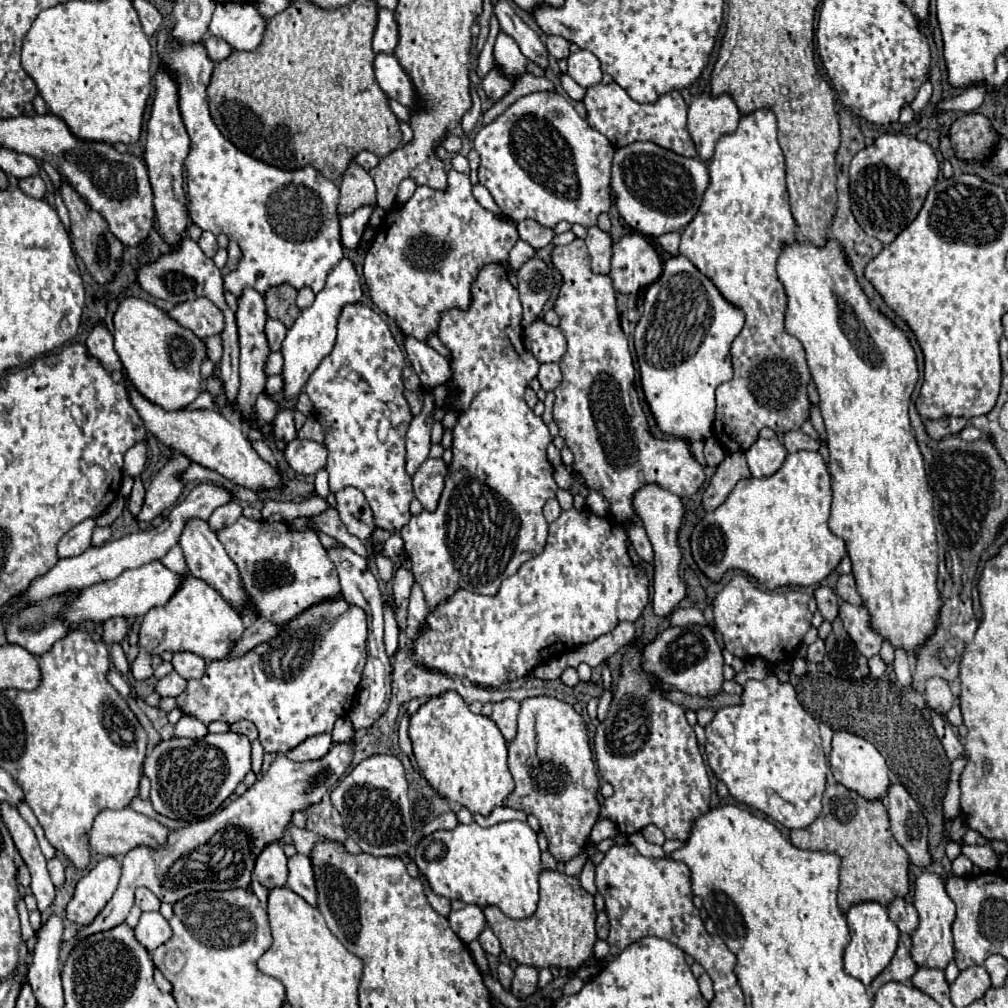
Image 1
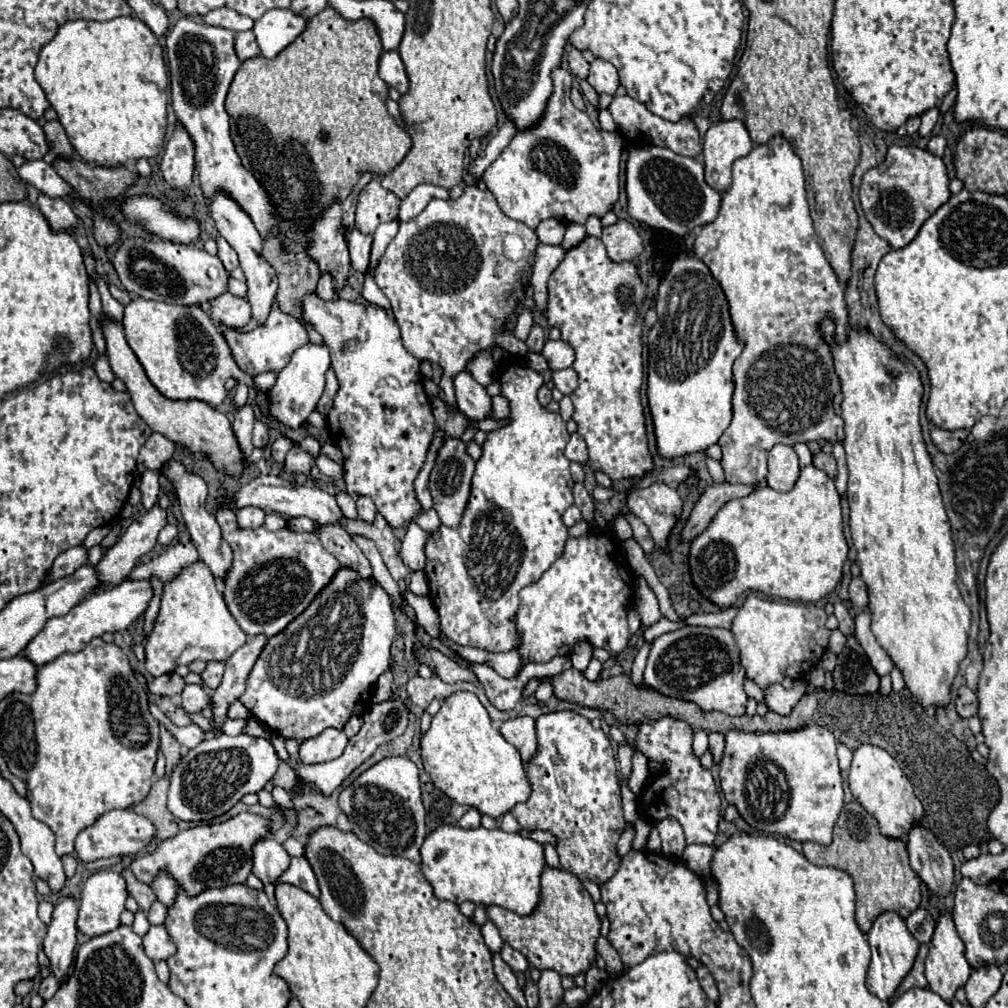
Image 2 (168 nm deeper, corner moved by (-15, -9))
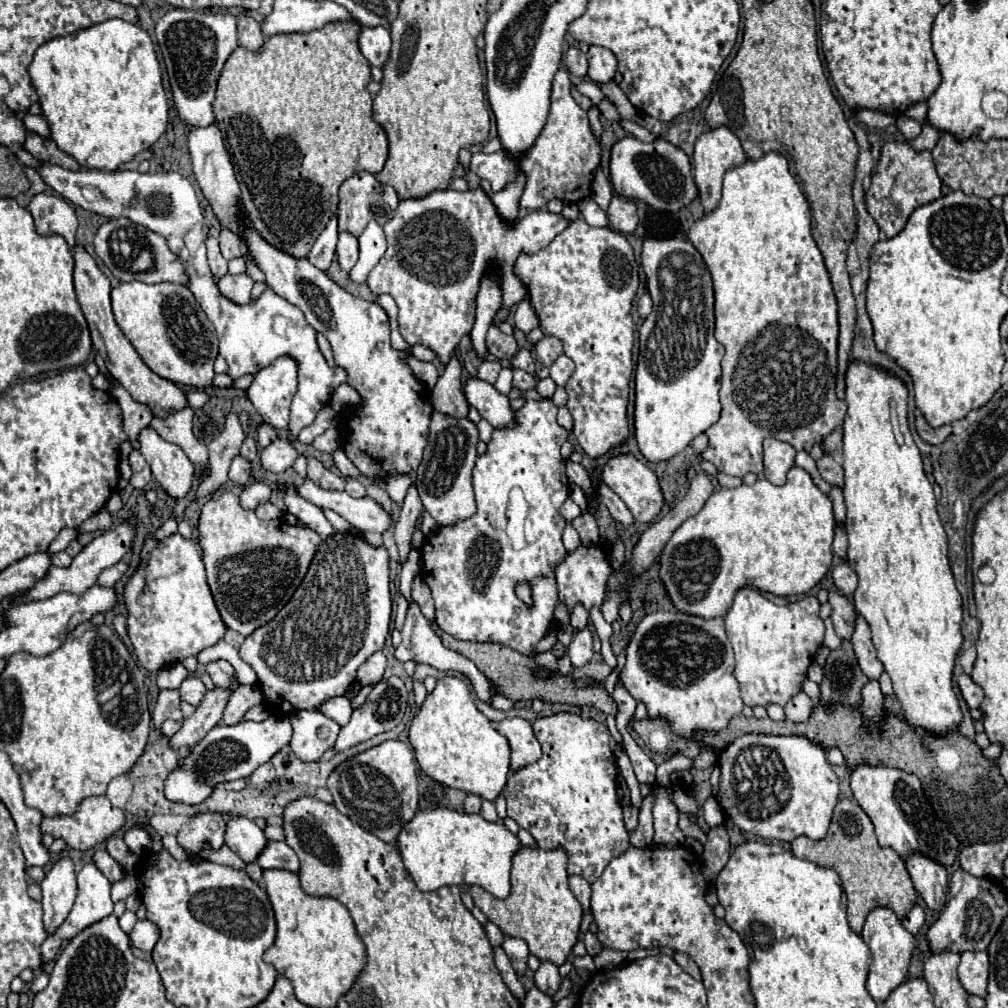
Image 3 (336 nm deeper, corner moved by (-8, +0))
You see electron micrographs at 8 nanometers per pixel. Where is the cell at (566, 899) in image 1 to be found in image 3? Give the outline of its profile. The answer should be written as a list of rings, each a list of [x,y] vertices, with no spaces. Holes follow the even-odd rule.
[[[522,847],[514,855],[512,865],[512,891],[508,899],[496,899],[478,885],[470,887],[474,905],[500,927],[508,937],[518,937],[528,943],[532,955],[540,961],[548,959],[554,965],[562,965],[572,953],[582,921],[582,907],[568,885],[568,855],[562,849],[544,851],[540,847]]]

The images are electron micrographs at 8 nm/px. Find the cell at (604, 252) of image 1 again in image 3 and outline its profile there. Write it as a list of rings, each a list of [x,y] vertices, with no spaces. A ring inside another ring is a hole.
[[[612,197],[612,203],[606,211],[608,215],[608,223],[614,231],[628,235],[634,233],[636,225],[638,225],[638,215],[636,215],[636,205],[622,199],[622,197]]]

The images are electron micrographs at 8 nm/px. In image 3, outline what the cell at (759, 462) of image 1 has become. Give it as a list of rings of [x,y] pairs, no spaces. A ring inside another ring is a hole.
[[[764,439],[764,475],[774,485],[786,483],[786,473],[794,465],[796,449],[778,439]]]

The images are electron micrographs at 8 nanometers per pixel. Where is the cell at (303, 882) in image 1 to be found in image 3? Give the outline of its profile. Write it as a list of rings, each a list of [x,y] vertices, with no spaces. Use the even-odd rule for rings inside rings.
[[[268,841],[266,849],[258,857],[258,865],[262,869],[286,869],[292,873],[300,871],[300,861],[296,859],[296,853],[286,843],[278,841]]]

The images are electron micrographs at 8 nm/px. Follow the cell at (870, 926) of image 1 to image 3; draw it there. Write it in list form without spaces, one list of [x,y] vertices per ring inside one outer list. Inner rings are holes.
[[[876,907],[866,917],[862,939],[866,941],[866,945],[872,951],[872,965],[870,965],[870,973],[866,979],[866,987],[868,987],[870,995],[874,997],[874,1001],[884,1001],[908,975],[910,957],[914,951],[914,935],[902,927],[900,919],[896,917],[896,913],[892,909]]]

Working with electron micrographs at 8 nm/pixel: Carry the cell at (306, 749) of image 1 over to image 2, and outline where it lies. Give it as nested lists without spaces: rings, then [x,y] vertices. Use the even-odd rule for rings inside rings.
[[[327,728],[319,736],[303,740],[299,746],[299,756],[305,764],[329,762],[329,760],[339,758],[345,746],[347,746],[345,732],[337,728]]]

